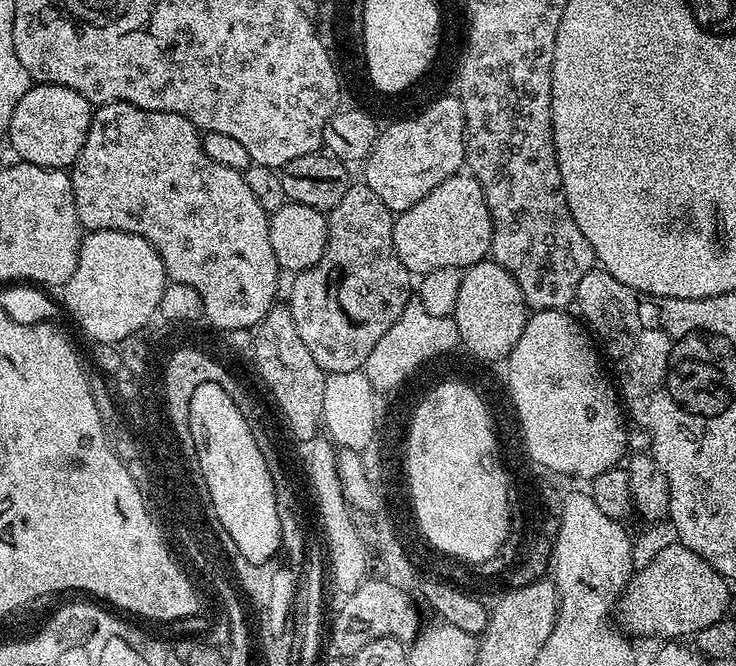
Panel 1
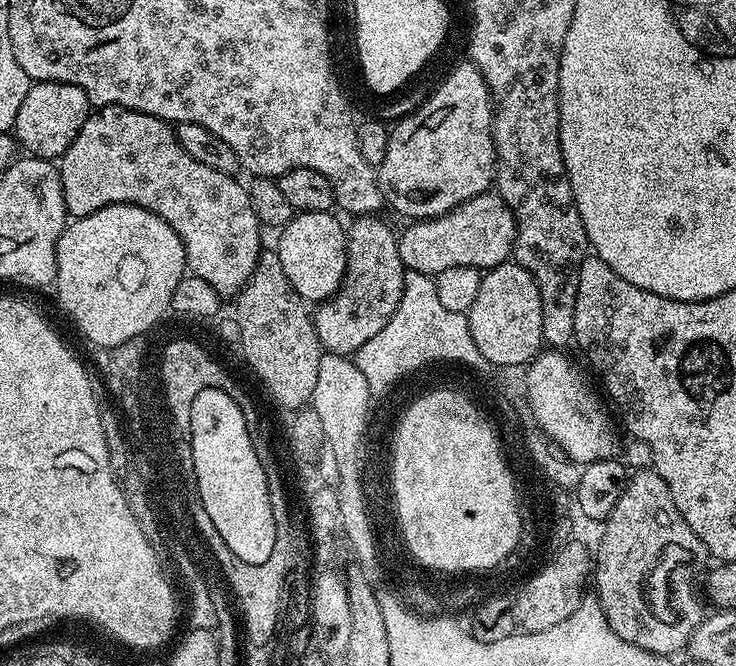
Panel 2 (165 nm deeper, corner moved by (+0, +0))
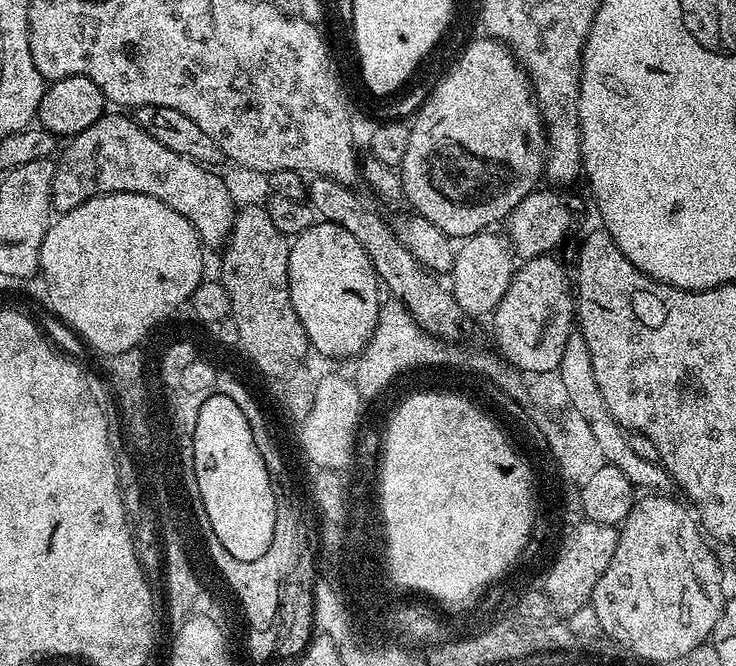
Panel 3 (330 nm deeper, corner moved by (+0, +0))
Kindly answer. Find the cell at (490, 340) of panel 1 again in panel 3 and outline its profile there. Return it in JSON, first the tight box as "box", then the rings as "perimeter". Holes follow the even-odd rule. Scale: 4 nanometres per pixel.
{"box":[490,255,574,373],"perimeter":[[[555,255],[535,256],[532,260],[524,260],[513,271],[512,281],[508,284],[506,294],[502,294],[502,302],[498,302],[496,311],[490,320],[490,328],[496,331],[495,347],[499,355],[508,364],[521,373],[552,372],[559,369],[562,360],[562,349],[566,347],[566,338],[574,330],[574,284],[570,272],[556,261]]]}

